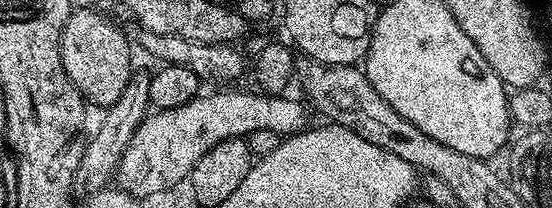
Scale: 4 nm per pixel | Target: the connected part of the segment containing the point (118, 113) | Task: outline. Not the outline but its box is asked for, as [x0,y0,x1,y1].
[72,69,151,191]

